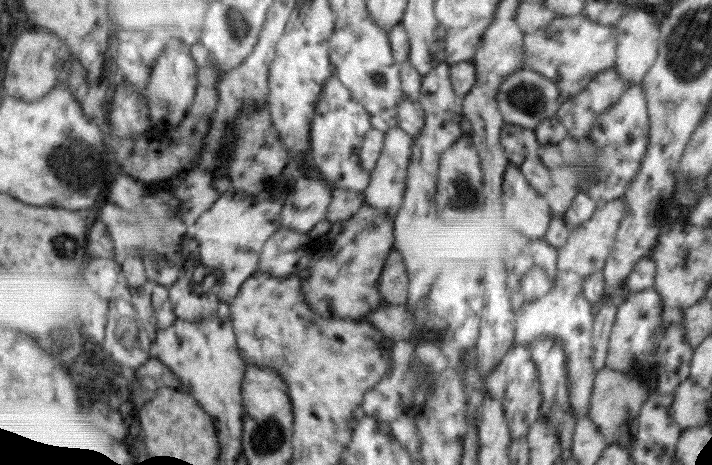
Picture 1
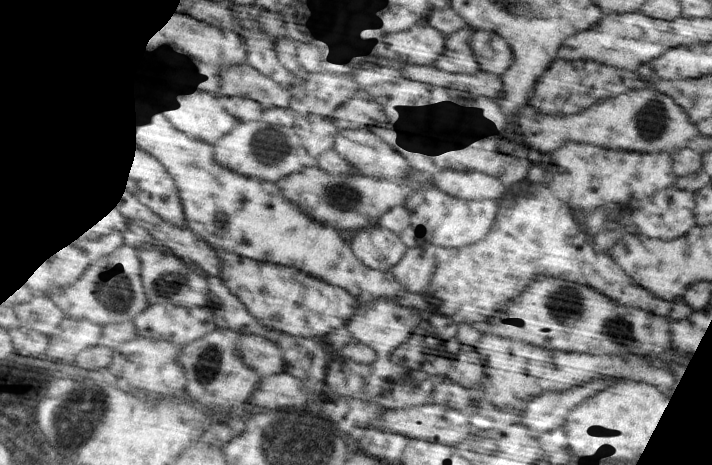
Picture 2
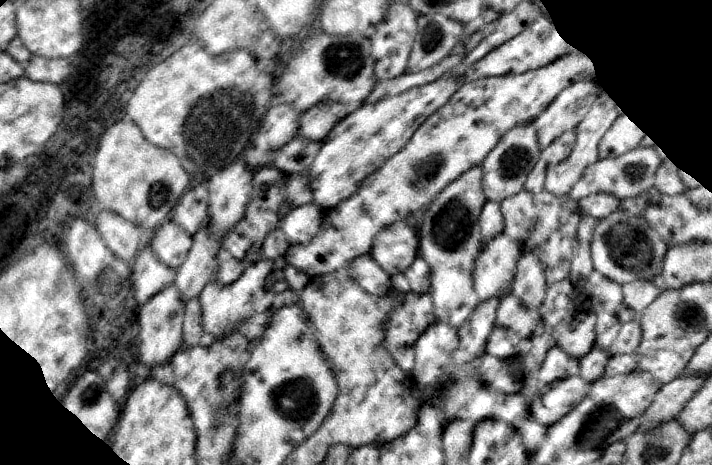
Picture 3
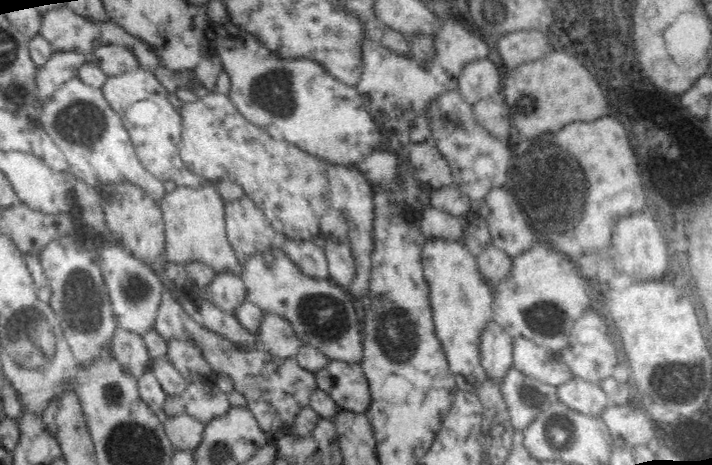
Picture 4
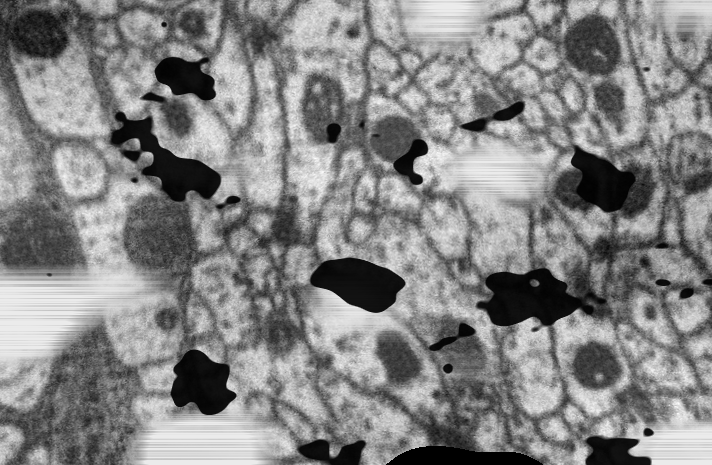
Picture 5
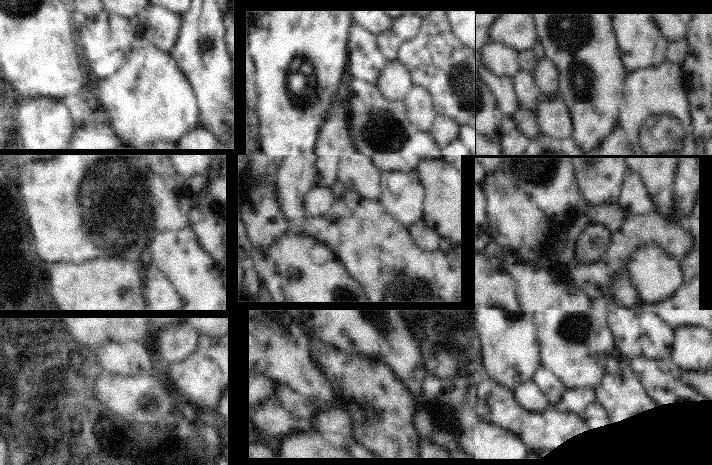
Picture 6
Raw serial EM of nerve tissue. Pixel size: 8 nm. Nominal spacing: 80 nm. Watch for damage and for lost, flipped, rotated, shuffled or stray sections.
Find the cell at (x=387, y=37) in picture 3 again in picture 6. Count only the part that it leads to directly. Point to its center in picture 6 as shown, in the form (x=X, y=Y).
(x=160, y=27)

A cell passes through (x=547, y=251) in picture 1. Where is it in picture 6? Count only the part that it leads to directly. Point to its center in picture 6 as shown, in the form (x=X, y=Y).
(x=459, y=85)

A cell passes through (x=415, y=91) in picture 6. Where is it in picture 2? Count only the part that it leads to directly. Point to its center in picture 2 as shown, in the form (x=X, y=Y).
(x=362, y=149)

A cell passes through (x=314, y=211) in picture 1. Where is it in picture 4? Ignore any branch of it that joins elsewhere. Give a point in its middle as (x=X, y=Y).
(x=341, y=265)

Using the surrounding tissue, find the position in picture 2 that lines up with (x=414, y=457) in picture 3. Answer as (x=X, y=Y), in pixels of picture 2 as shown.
(x=572, y=173)

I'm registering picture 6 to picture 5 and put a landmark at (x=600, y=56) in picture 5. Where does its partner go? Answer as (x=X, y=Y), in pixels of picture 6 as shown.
(x=581, y=36)

